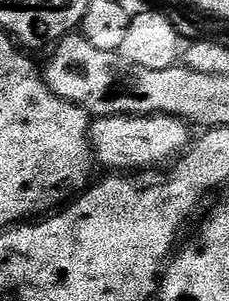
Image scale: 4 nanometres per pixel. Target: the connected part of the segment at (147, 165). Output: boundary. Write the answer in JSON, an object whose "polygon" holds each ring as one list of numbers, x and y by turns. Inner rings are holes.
{"polygon":[[152,115,151,117,100,117,97,118,90,126,90,141,94,144,94,152,96,154,97,160,102,161,107,165,107,170,110,171,158,171,163,167,169,166,171,163,178,160,183,153,189,150,192,144,192,136,190,137,190,132,192,132,191,126,187,122,181,121,178,117,169,117,168,115]]}

